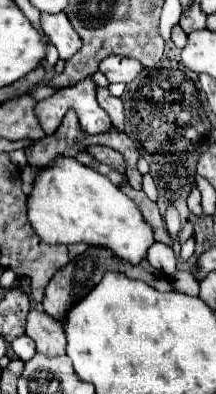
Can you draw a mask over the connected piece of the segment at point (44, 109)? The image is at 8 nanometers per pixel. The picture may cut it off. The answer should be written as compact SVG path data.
M83 79L75 87L65 87L37 103L37 117L43 131L53 135L69 109L77 113L79 127L87 135L107 133L111 129L109 115L95 101L95 83L91 79Z

